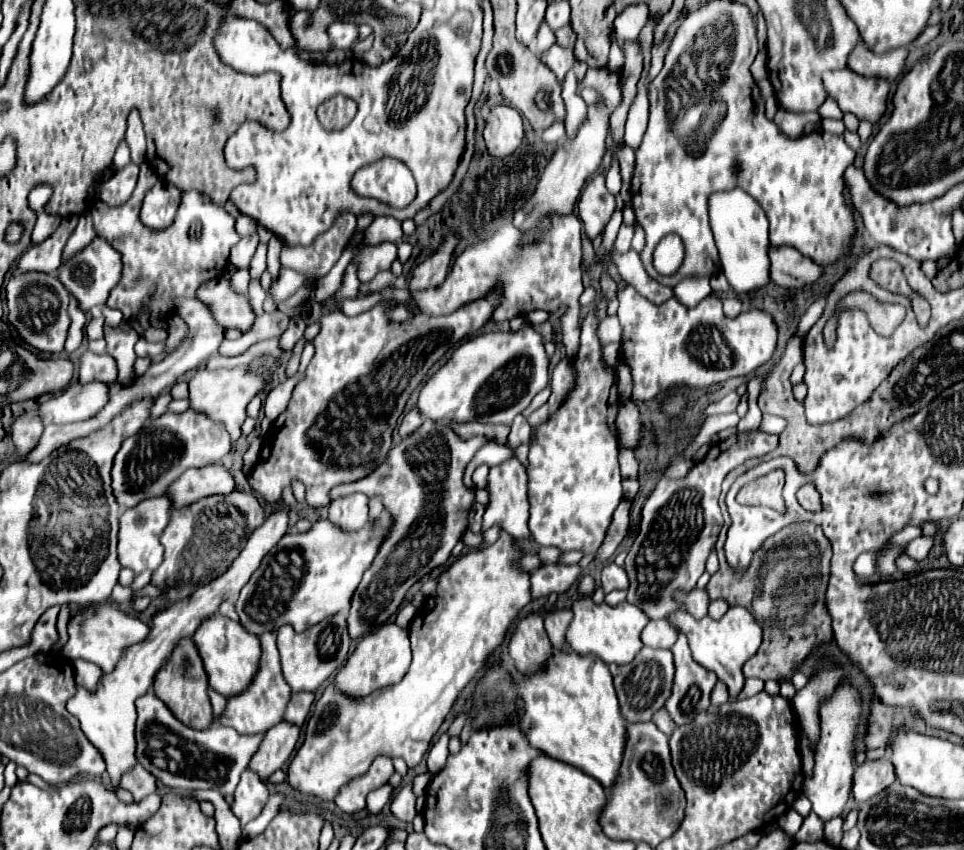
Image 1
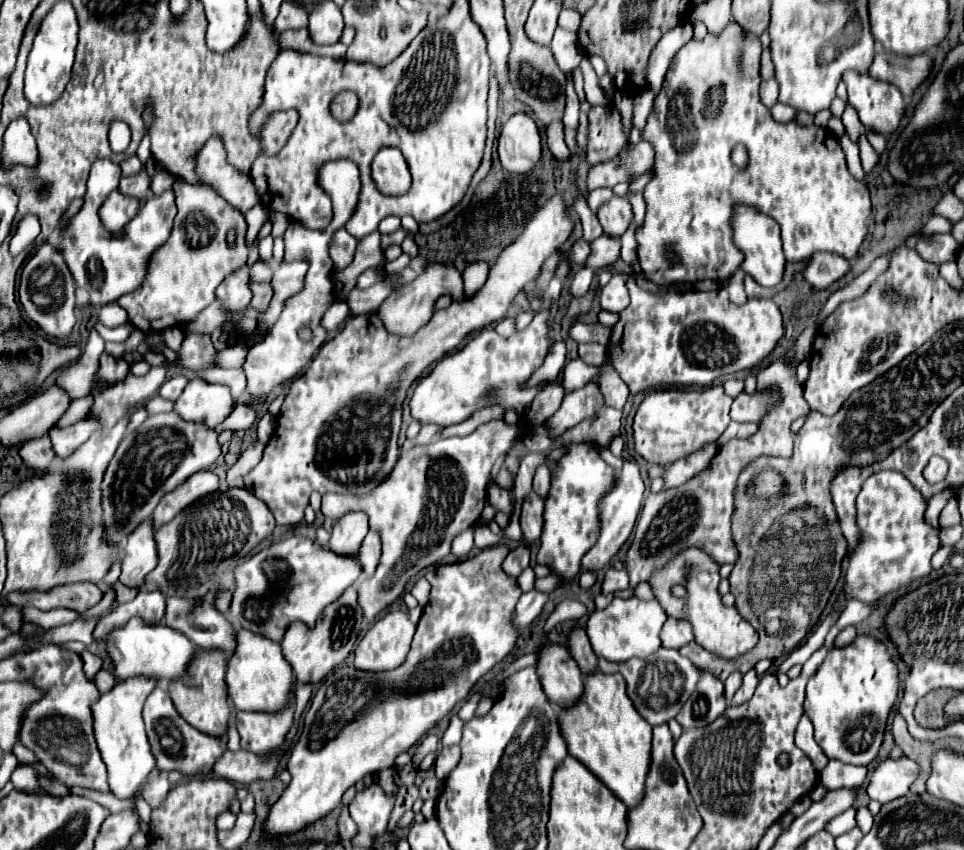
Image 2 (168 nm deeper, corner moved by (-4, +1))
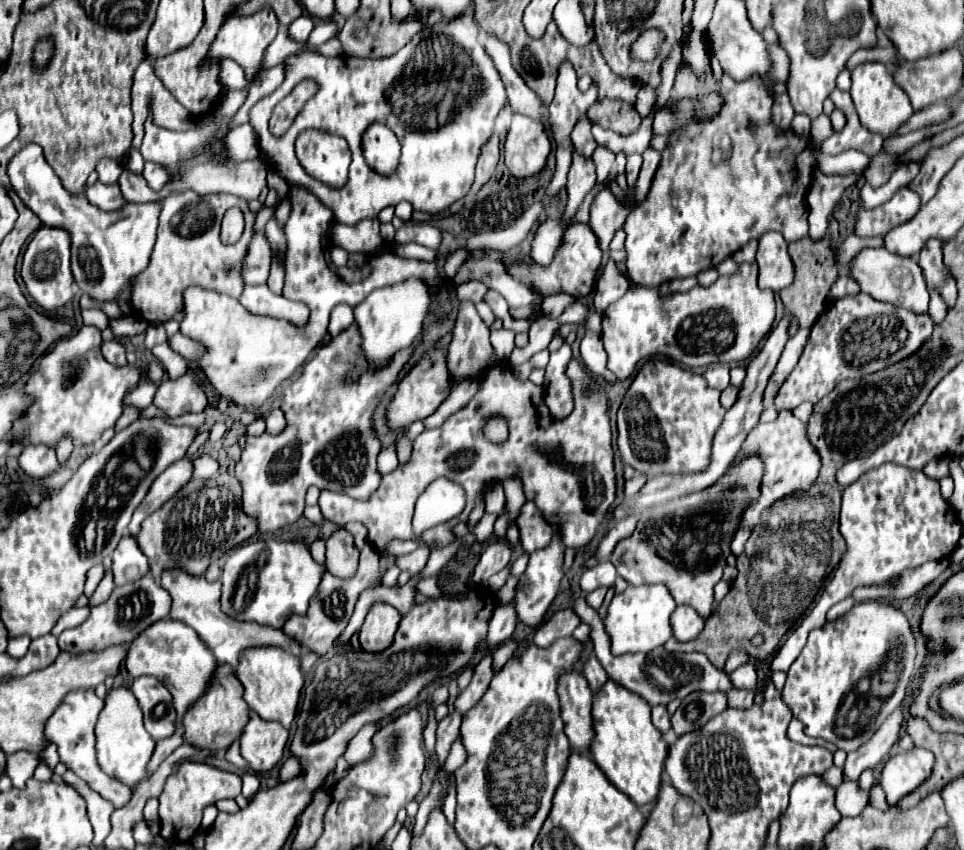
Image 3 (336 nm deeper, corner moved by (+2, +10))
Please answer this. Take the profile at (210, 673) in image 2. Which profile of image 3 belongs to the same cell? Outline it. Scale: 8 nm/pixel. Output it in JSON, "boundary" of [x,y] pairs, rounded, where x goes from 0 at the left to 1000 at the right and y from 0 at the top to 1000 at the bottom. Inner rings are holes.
{"boundary":[[[225,781],[225,791],[221,791],[221,800],[217,800],[217,809],[213,816],[196,831],[196,838],[190,842],[192,871],[209,882],[217,882],[221,887],[233,885],[238,875],[248,868],[250,856],[258,847],[258,831],[252,824],[252,809],[244,798],[242,786],[235,781]]]}

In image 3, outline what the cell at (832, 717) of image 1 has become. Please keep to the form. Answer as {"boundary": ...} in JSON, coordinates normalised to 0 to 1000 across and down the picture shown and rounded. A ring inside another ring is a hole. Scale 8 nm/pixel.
{"boundary":[[[910,706],[893,708],[870,729],[858,732],[854,739],[839,746],[837,760],[816,791],[812,824],[821,833],[823,845],[833,849],[835,864],[852,866],[877,885],[889,882],[899,873],[897,866],[906,866],[918,845],[937,826],[943,798],[947,795],[949,772],[949,748],[945,746],[941,727],[926,711]],[[922,788],[937,788],[937,798],[926,805],[922,800]]]}

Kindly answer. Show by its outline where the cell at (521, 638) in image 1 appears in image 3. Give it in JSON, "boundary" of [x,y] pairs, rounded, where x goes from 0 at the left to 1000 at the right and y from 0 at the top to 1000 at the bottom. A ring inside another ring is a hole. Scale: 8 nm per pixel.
{"boundary":[[[584,791],[580,795],[578,816],[582,824],[582,845],[592,878],[609,885],[615,868],[613,821],[615,814],[601,791]]]}

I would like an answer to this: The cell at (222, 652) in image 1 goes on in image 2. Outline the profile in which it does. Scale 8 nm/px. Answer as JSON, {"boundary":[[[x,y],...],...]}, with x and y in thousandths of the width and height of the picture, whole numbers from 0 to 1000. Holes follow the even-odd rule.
{"boundary":[[[248,740],[248,764],[244,771],[238,773],[238,787],[235,787],[235,808],[238,808],[238,822],[248,836],[265,836],[265,839],[287,839],[306,827],[306,808],[308,799],[304,794],[302,782],[291,768],[291,759]]]}

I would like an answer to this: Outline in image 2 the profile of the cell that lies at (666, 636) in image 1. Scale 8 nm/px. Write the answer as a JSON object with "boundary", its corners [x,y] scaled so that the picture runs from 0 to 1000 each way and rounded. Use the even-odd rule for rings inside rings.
{"boundary":[[[692,728],[692,735],[688,735],[688,745],[686,745],[686,754],[688,761],[694,764],[706,764],[709,759],[717,756],[721,752],[719,747],[719,735],[713,728]]]}

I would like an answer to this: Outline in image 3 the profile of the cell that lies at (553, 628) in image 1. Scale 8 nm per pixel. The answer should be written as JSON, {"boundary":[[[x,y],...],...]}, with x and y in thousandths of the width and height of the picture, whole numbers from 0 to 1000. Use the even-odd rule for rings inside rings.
{"boundary":[[[611,772],[609,779],[605,781],[605,795],[611,802],[611,809],[615,814],[619,814],[628,802],[630,802],[630,791],[626,788],[626,784],[617,776],[617,772]]]}

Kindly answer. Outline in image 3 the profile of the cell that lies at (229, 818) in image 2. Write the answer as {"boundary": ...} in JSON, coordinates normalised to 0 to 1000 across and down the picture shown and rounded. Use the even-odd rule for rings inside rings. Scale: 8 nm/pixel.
{"boundary":[[[218,947],[212,952],[211,962],[209,966],[209,975],[205,975],[207,979],[214,978],[218,974],[223,966],[227,954],[222,947]]]}

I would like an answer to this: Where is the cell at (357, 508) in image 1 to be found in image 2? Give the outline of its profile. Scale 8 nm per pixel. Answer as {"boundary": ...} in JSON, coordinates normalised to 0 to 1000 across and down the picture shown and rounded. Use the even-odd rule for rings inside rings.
{"boundary":[[[360,604],[345,620],[341,646],[354,655],[370,655],[374,636],[383,625],[379,604]]]}

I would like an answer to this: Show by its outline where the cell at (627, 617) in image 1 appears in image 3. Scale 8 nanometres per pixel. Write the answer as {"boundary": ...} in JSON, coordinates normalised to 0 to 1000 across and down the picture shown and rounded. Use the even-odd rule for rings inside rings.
{"boundary":[[[667,687],[667,689],[650,689],[644,699],[638,699],[628,727],[626,736],[634,753],[636,772],[644,769],[661,769],[661,767],[675,767],[682,760],[688,760],[696,751],[694,725],[700,718],[698,701],[688,687]]]}

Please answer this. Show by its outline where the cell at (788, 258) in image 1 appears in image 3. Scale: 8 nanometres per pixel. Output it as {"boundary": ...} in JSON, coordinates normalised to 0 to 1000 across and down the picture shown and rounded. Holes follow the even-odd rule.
{"boundary":[[[895,292],[881,311],[879,311],[879,322],[889,329],[893,336],[893,344],[906,348],[908,353],[924,355],[928,360],[947,365],[947,367],[962,367],[964,362],[964,341],[962,332],[957,325],[955,313],[951,311],[949,304],[937,304],[920,292]]]}

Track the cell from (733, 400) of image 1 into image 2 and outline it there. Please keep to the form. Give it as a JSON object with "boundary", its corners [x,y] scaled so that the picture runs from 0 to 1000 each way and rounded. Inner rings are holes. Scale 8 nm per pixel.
{"boundary":[[[738,453],[727,460],[706,458],[679,458],[663,476],[657,493],[657,519],[659,531],[669,545],[692,552],[702,540],[709,540],[735,521],[742,521],[758,498],[756,479],[760,469],[752,465],[748,453]],[[752,500],[752,502],[744,502]]]}

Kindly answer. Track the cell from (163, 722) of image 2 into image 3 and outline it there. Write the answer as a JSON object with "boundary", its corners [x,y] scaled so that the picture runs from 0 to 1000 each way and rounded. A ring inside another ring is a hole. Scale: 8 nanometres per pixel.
{"boundary":[[[144,795],[136,807],[144,833],[148,838],[150,859],[159,871],[171,871],[184,859],[184,838],[175,812],[159,795]]]}

